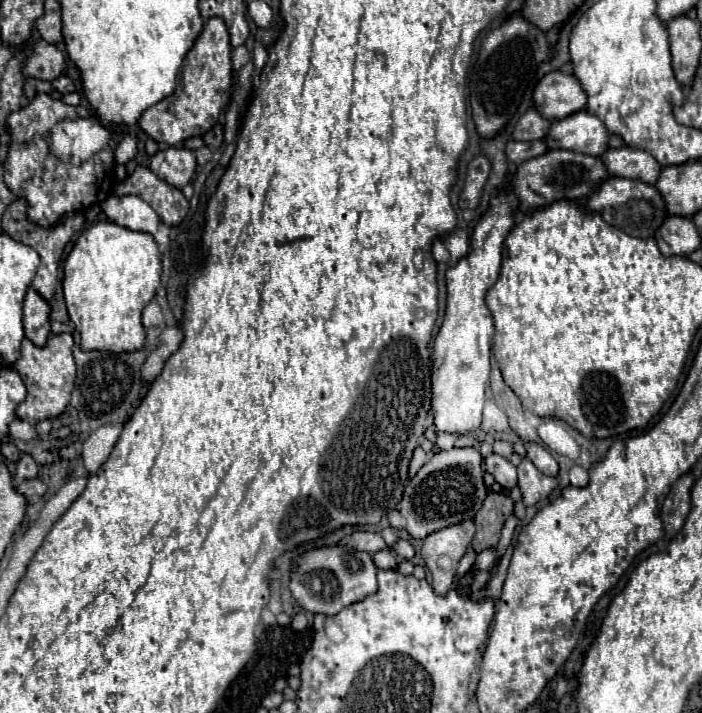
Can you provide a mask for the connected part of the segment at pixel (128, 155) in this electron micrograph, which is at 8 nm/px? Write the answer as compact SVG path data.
M128 135L117 145L114 151L114 159L118 164L126 164L137 153L136 142Z

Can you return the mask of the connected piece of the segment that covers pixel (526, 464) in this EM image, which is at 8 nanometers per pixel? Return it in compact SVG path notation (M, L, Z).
M522 458L518 466L518 488L524 496L524 506L534 506L540 500L546 500L550 492L558 486L558 478L544 476L530 460Z

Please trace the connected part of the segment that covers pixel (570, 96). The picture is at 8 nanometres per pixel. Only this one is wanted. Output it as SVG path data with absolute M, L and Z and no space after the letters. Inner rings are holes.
M550 72L534 88L538 112L550 120L562 120L586 108L588 96L574 74Z

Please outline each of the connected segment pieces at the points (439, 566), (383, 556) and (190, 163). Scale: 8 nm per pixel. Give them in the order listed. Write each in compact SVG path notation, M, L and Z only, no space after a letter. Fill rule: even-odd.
M464 520L444 530L432 532L428 538L424 538L422 558L426 560L426 566L432 572L432 588L438 596L446 596L448 590L454 588L454 582L446 582L446 578L454 576L454 570L460 558L466 554L474 534L474 522Z
M386 548L386 550L380 550L374 554L374 562L380 570L396 570L398 568L398 562L394 558L394 554Z
M172 146L150 158L150 170L164 182L184 188L196 172L196 154L184 146Z

